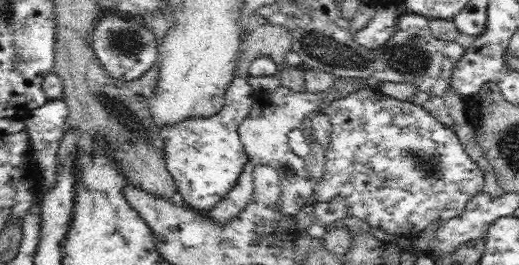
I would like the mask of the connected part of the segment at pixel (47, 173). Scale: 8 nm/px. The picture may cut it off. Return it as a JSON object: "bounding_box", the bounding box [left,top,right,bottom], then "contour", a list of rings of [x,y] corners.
{"bounding_box":[23,98,69,194],"contour":[[[63,98],[52,99],[31,111],[23,120],[31,145],[35,151],[37,174],[44,183],[46,194],[55,183],[58,147],[65,132],[69,110]]]}

